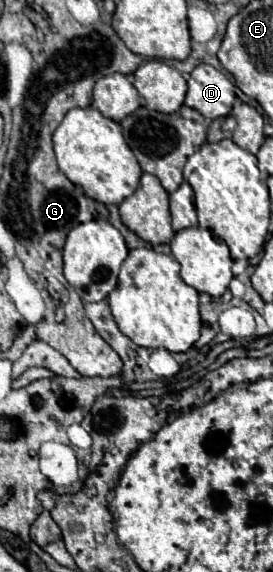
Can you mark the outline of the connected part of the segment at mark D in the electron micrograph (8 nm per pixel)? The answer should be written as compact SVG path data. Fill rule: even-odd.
M198 64L188 80L188 92L184 104L198 110L208 120L226 116L234 104L234 84L220 70Z

